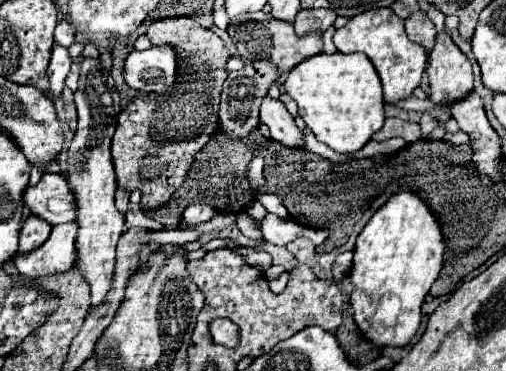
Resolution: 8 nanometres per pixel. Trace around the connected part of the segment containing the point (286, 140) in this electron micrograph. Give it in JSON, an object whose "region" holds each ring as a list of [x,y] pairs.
{"region":[[[266,95],[260,105],[260,121],[268,125],[270,137],[288,147],[302,147],[302,131],[296,127],[284,103]]]}

